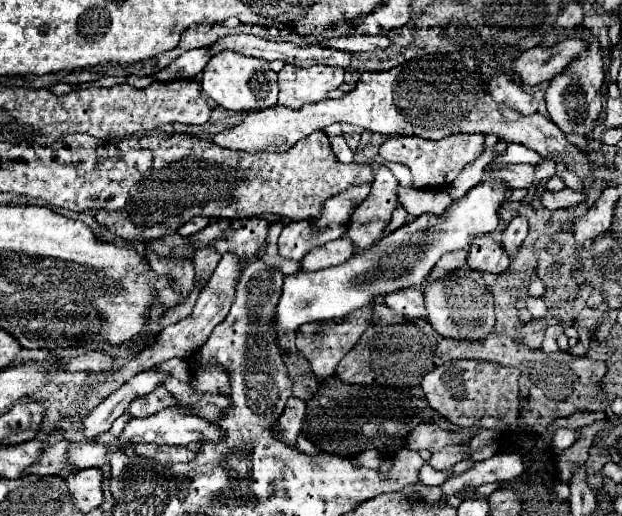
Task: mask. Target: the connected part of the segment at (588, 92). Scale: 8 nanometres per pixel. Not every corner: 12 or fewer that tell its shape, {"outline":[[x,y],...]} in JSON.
{"outline":[[590,49],[546,89],[550,119],[590,135],[602,111],[602,55]]}

